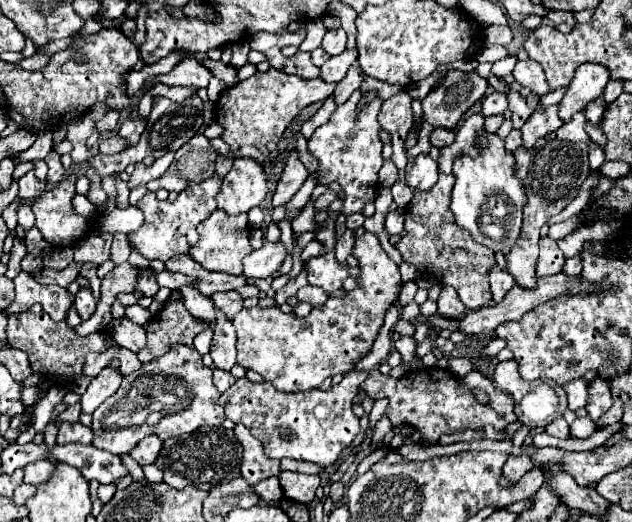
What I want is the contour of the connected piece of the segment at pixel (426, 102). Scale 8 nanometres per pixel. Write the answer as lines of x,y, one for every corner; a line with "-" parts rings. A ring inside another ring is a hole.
449,71
441,87
423,99
423,119
433,127
455,129
463,113
485,95
487,87
487,79
479,77
477,71

